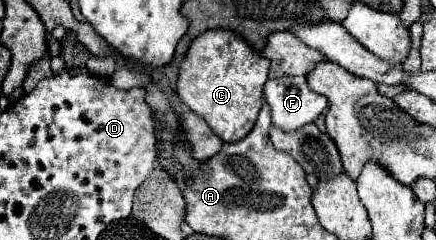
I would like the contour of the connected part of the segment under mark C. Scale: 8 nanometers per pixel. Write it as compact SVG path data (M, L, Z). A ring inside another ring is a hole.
M205 31L199 35L179 67L177 95L179 99L203 117L223 141L243 139L255 125L257 113L263 105L263 85L267 83L269 61L243 43L235 31Z

